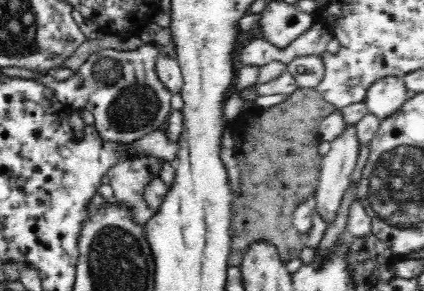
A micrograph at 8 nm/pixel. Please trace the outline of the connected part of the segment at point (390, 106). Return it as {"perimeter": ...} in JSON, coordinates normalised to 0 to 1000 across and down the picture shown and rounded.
{"perimeter":[[[910,261],[880,289],[866,316],[861,361],[894,409],[922,402],[960,347],[960,302],[950,265]]]}

